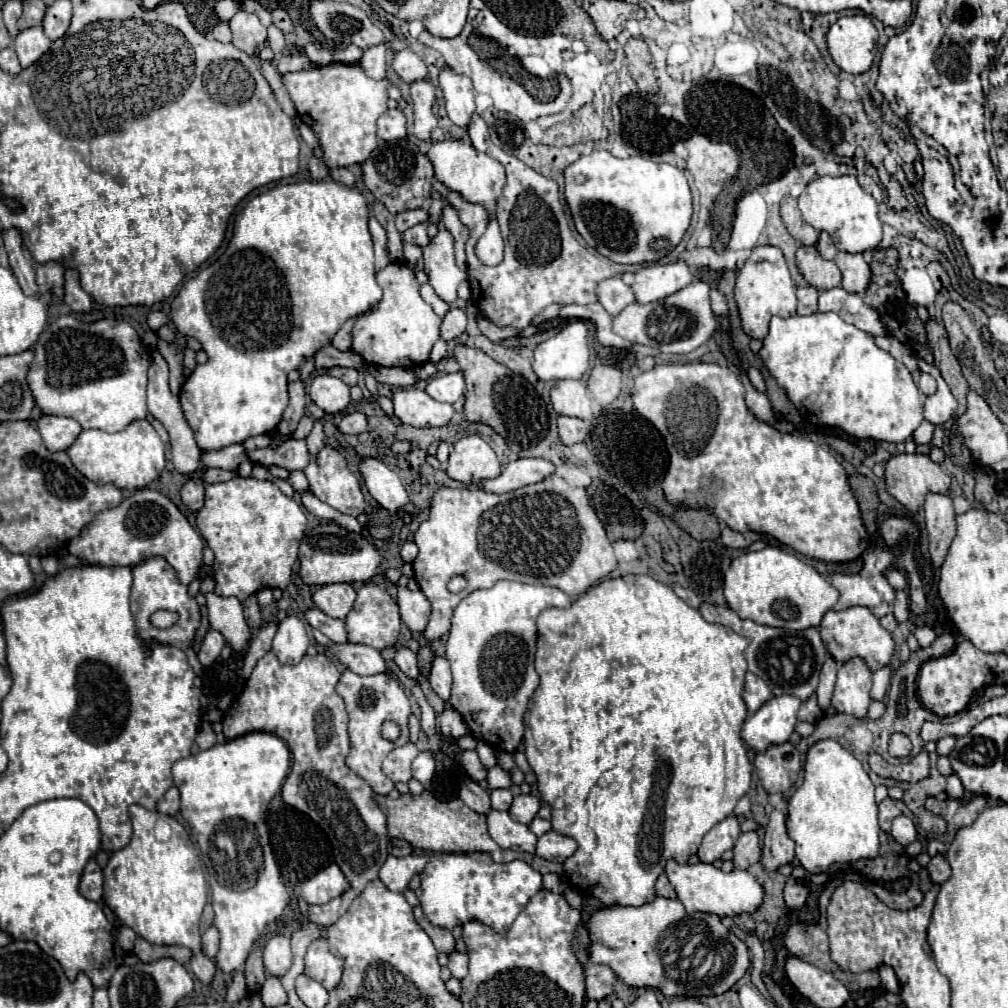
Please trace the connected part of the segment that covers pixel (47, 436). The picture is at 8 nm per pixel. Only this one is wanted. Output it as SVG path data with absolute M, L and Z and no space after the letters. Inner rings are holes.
M42 415L38 421L38 431L50 451L66 451L76 441L82 427L70 417Z

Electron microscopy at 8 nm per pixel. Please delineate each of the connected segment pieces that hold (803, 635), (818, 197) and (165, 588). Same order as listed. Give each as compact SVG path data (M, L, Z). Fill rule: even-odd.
M702 603L700 607L702 617L708 623L718 623L724 627L730 627L734 633L750 639L750 645L744 653L746 663L748 663L748 671L752 671L754 675L758 675L760 679L766 681L766 685L770 687L772 695L798 695L798 699L806 701L818 685L818 675L822 669L822 663L826 661L826 647L820 639L818 627L808 627L804 631L786 631L786 629L776 629L776 627L766 627L766 625L758 625L750 619L740 619L736 611L732 609L722 609L710 603Z
M852 175L818 177L808 183L806 191L800 195L800 211L804 221L816 231L826 231L840 251L864 253L866 249L876 249L880 245L882 223L878 219L878 205Z
M152 557L136 567L132 567L132 595L130 595L130 607L132 607L132 613L134 613L134 619L136 619L136 625L138 625L138 633L144 641L160 641L160 643L168 643L168 645L176 645L180 647L182 651L186 651L186 647L192 643L194 639L194 631L198 629L200 625L200 607L196 603L196 599L192 599L188 595L188 589L186 585L178 583L176 581L176 573L174 569L162 559L162 557ZM160 609L166 609L166 611L178 611L180 613L180 619L168 627L168 629L158 629L150 623L150 615L154 611L160 611Z

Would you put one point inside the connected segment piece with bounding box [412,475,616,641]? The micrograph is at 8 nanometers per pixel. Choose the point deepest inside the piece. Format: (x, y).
(544, 534)

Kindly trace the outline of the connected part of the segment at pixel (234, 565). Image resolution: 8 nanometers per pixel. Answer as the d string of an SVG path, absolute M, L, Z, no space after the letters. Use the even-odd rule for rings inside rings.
M234 477L226 483L206 485L206 499L204 499L204 507L196 513L196 527L216 555L216 561L212 565L214 569L212 577L216 583L214 593L244 601L252 593L266 587L268 589L288 587L292 577L292 567L298 559L298 543L304 537L306 515L304 509L294 499L286 497L275 483L252 477L248 479Z

